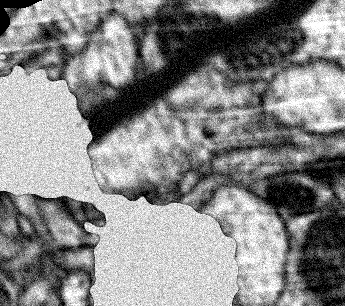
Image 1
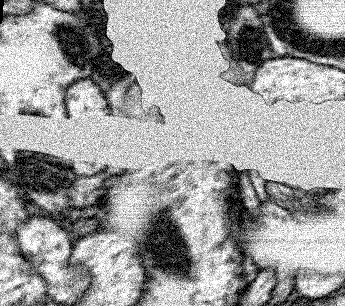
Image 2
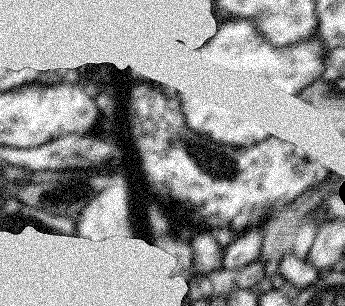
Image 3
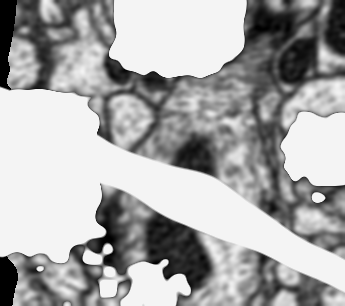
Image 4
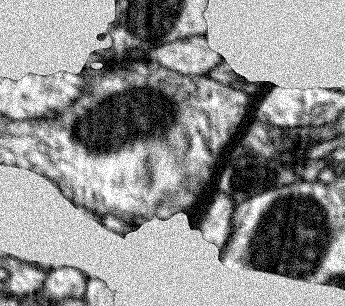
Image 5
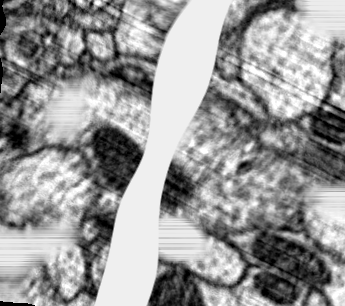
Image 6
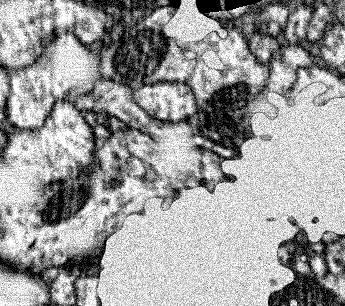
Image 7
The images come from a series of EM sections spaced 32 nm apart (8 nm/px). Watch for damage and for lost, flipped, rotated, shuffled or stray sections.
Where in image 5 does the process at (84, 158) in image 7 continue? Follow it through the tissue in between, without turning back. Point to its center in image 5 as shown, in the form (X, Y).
(28, 87)

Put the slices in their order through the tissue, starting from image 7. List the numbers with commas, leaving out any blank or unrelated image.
7, 3, 2, 1, 6, 4, 5

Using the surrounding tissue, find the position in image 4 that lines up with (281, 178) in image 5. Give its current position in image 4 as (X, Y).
(306, 34)

